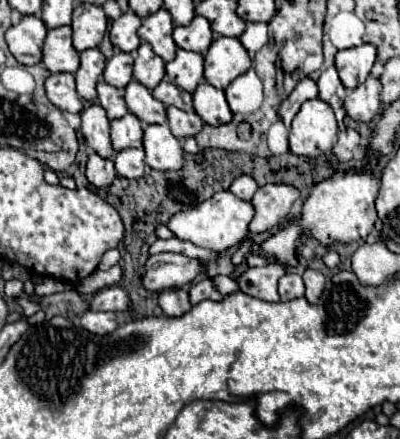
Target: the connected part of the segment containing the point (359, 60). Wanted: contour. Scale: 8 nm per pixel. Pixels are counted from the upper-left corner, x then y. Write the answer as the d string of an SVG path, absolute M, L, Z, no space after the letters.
M361 45L361 47L351 47L351 49L343 49L335 55L335 67L337 67L337 73L343 81L343 85L347 89L355 89L357 85L361 85L373 63L375 63L375 47L373 45Z

